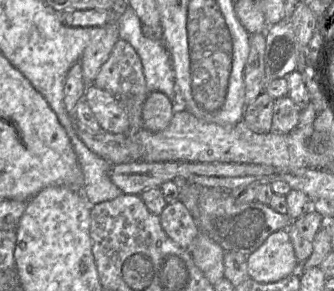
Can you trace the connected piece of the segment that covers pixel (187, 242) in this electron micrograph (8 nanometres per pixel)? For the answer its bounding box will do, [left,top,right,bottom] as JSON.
[159,199,200,251]

